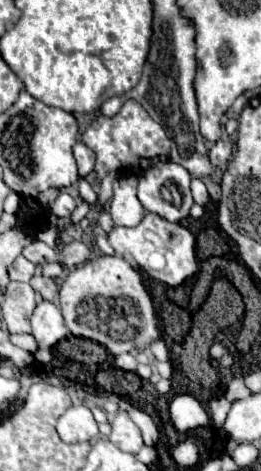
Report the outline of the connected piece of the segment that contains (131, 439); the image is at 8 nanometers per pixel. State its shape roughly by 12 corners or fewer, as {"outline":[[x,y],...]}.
{"outline":[[127,412],[113,416],[109,440],[123,452],[137,454],[141,430]]}

